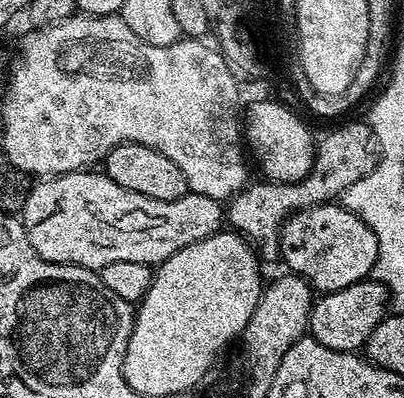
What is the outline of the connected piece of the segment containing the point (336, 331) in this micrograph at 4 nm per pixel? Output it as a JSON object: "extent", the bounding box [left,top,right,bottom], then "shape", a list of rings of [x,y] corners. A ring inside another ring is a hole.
{"extent":[308,277,388,352],"shape":[[[373,277],[361,279],[359,283],[353,283],[339,291],[325,292],[319,299],[322,300],[319,303],[317,300],[311,306],[308,331],[313,339],[320,341],[320,345],[324,345],[328,349],[357,352],[365,346],[369,335],[380,325],[382,319],[388,315],[388,292],[386,286]]]}

